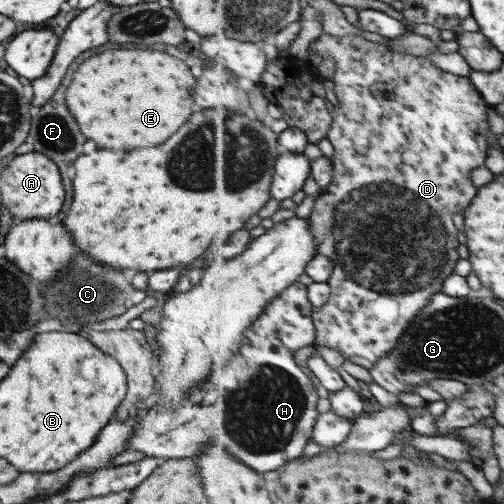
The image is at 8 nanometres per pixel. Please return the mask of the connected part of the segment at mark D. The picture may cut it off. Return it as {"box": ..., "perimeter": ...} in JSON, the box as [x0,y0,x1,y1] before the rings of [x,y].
{"box":[308,33,491,370],"perimeter":[[[323,33],[310,48],[321,58],[333,57],[335,59],[336,71],[330,79],[334,83],[334,92],[339,102],[339,105],[335,106],[337,110],[334,111],[334,126],[329,131],[329,140],[335,150],[332,160],[333,175],[325,190],[318,196],[311,217],[308,218],[311,220],[311,228],[315,232],[315,240],[319,244],[318,254],[325,254],[325,256],[329,256],[329,260],[335,262],[334,273],[328,281],[332,288],[331,296],[325,306],[314,311],[314,323],[318,329],[318,337],[312,346],[315,354],[318,354],[319,345],[327,345],[327,347],[343,353],[349,361],[370,370],[379,360],[398,347],[398,344],[402,342],[402,336],[412,326],[415,318],[421,314],[423,308],[431,304],[435,292],[443,292],[447,274],[451,274],[455,270],[455,264],[459,260],[459,252],[457,252],[459,232],[453,224],[453,218],[455,218],[455,214],[465,214],[467,206],[473,202],[473,198],[479,192],[479,188],[475,188],[475,184],[471,180],[471,172],[476,168],[483,167],[489,156],[487,134],[490,129],[488,115],[491,106],[471,82],[470,77],[451,74],[451,72],[437,67],[434,61],[428,57],[396,54],[384,44],[365,40],[357,35],[333,37],[331,34]]]}

